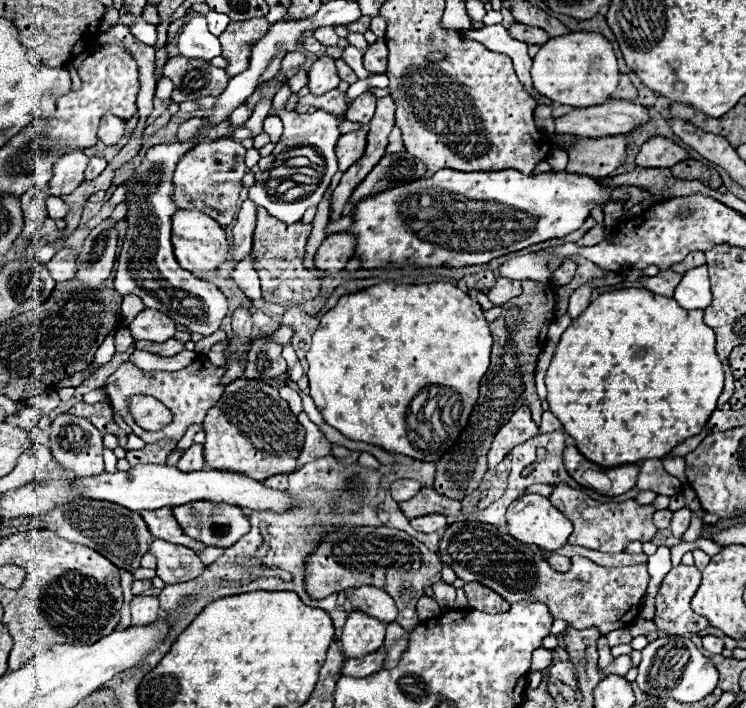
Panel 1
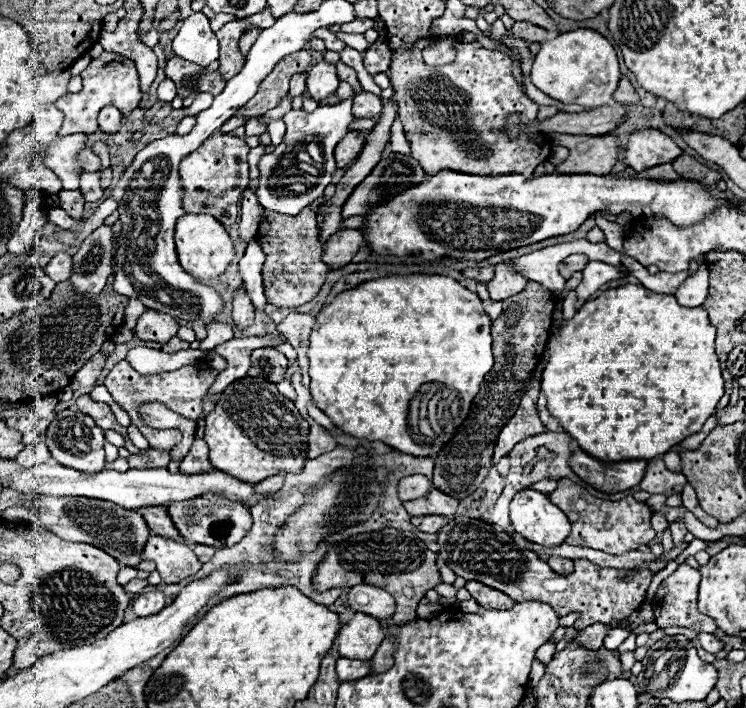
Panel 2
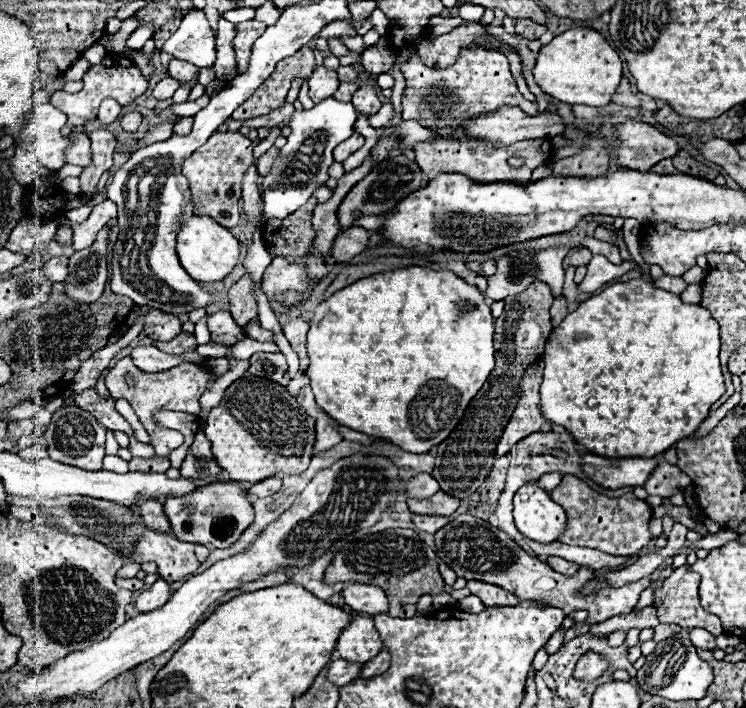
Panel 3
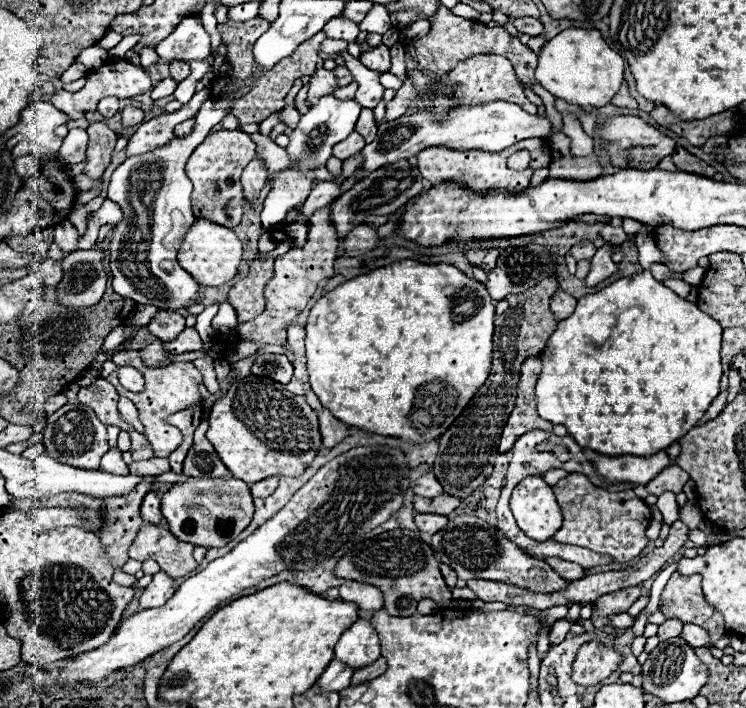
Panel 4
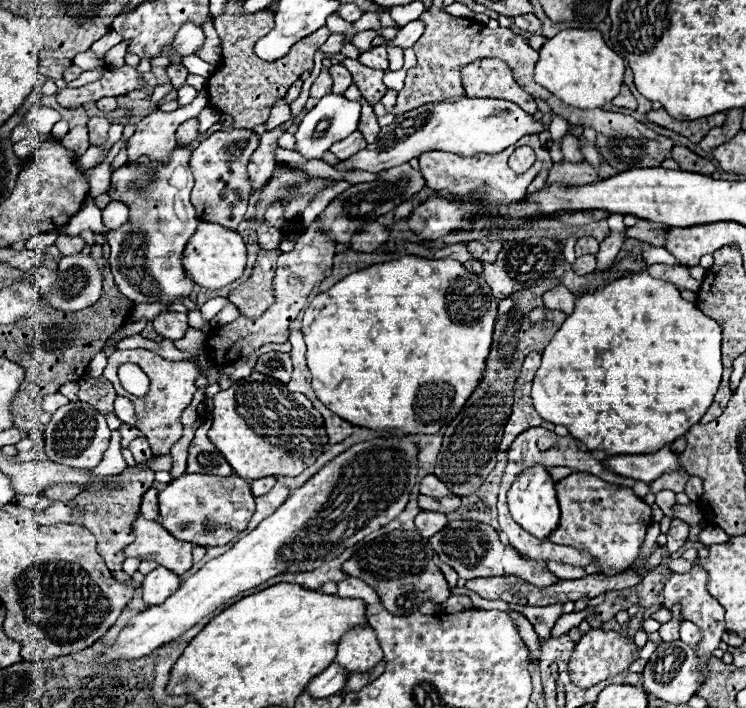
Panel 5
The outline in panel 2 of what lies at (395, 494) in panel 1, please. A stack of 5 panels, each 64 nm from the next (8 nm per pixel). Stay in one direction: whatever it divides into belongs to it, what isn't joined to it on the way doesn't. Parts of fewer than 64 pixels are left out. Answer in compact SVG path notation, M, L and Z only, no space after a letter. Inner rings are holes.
M406 476L398 482L398 498L402 502L406 502L406 500L414 500L418 496L426 496L430 486L432 486L432 482L426 476Z

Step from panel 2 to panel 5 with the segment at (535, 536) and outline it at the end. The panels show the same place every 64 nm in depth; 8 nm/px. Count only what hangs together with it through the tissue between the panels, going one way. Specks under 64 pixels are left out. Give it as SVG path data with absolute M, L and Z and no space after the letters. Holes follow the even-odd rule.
M534 466L522 472L508 490L508 508L510 508L512 518L528 534L536 538L548 538L558 528L558 520L560 520L560 508L558 508L558 500L554 492L554 482L548 476L548 470L542 466Z

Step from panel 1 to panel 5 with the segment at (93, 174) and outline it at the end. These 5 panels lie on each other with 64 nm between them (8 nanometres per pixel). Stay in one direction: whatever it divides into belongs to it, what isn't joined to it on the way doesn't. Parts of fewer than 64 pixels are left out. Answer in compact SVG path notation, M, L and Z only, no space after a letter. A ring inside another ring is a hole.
M86 126L70 128L70 132L64 138L60 138L60 142L62 142L64 148L72 150L76 158L80 158L88 150L88 146L90 146L88 144L88 130L86 130Z

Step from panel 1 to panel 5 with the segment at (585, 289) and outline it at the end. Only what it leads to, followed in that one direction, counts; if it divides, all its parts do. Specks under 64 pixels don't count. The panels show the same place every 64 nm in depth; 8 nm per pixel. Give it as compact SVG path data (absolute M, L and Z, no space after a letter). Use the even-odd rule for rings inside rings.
M608 216L608 226L610 226L610 236L606 240L600 242L600 250L596 254L596 270L594 274L600 274L600 272L606 272L618 252L620 252L620 246L624 242L624 232L626 232L626 226L624 226L624 216Z

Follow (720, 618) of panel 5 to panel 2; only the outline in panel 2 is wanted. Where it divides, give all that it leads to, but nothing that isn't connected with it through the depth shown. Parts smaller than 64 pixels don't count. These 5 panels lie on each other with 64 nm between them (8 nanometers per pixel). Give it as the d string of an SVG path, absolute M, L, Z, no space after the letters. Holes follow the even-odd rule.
M680 564L658 588L652 606L654 606L654 616L656 616L656 624L660 628L668 628L668 626L678 626L678 628L690 628L694 632L714 632L718 626L714 626L714 620L710 620L708 616L702 616L696 610L696 598L698 598L698 584L700 584L700 574L696 568L688 566L688 564Z

